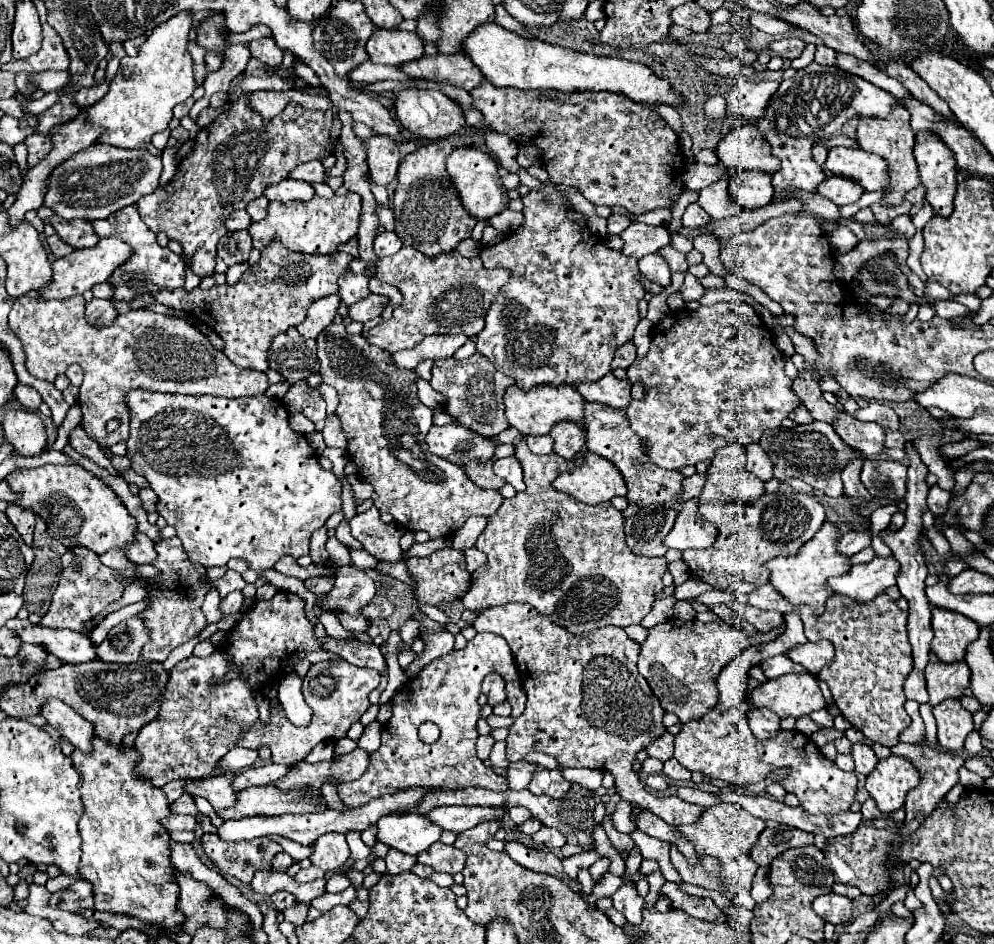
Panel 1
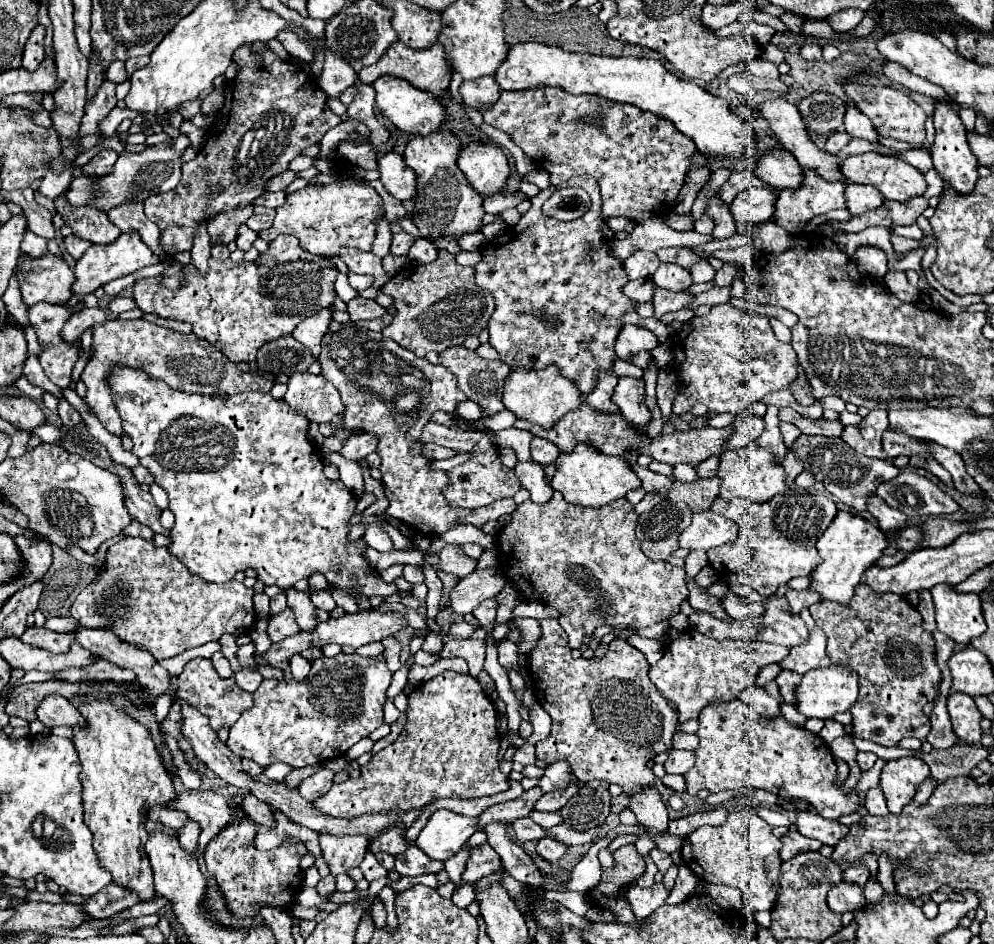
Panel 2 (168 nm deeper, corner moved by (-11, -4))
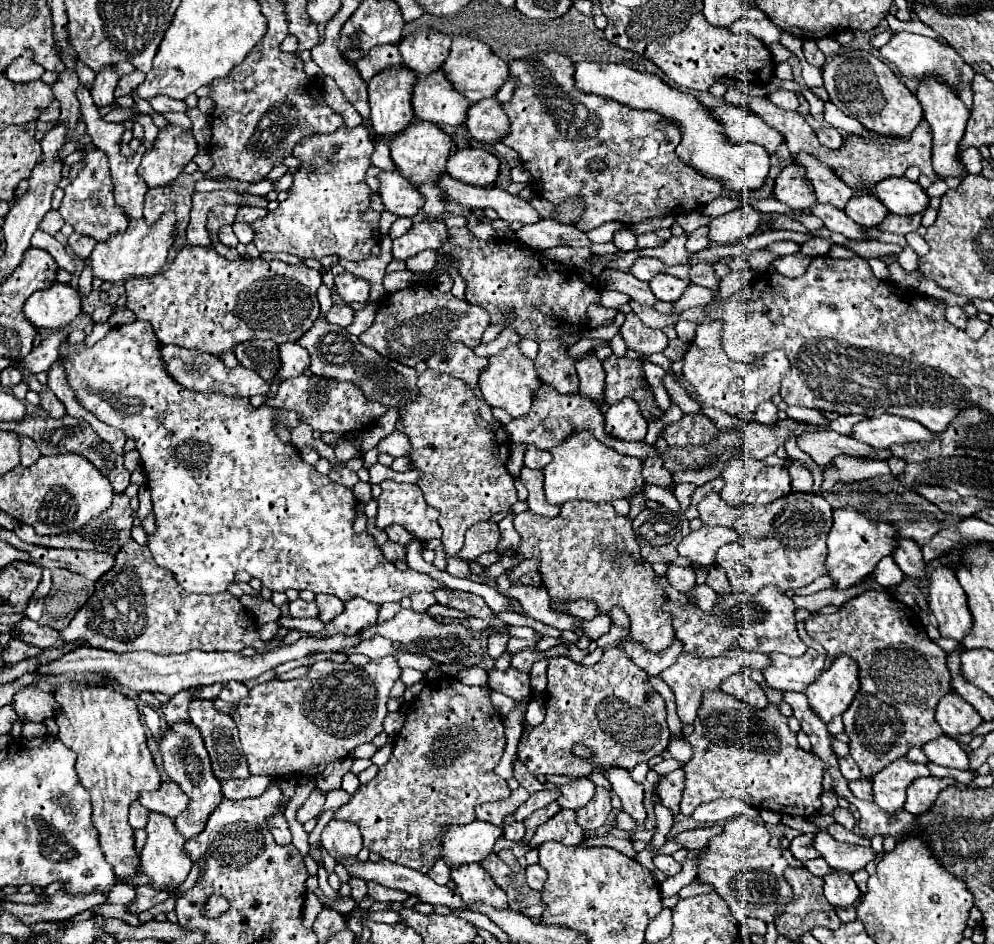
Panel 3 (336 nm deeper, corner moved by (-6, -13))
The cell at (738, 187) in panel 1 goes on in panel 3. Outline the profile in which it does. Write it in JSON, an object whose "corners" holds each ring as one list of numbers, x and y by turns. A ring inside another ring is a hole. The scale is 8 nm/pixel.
{"corners":[[735,208,709,222,709,240,715,244,737,244,759,228,761,216,755,208]]}

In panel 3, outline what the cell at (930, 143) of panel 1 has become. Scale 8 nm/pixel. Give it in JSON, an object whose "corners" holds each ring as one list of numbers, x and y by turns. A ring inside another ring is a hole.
{"corners":[[921,80,917,86,917,98,925,110,925,120,929,122,929,126,933,130,933,170,941,178,963,174,965,166,961,162,957,162,957,146,959,146,959,140,963,138,971,112,961,102,957,92,953,92,953,88,949,88,947,84,941,84,937,80]]}

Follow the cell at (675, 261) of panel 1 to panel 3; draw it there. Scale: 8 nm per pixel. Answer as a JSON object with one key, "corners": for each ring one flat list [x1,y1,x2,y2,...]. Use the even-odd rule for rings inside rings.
{"corners":[[637,258,631,266,631,274,639,280,651,280,661,272,661,268,665,268,665,264,661,264,661,260,657,258]]}

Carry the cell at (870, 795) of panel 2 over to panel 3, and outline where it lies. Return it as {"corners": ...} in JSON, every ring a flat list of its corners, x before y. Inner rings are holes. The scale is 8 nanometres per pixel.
{"corners":[[861,778,861,780,855,780,855,782,849,782,849,788,851,788,851,792,855,794,855,798,859,798,859,800,873,800,873,794,871,794,871,780,865,780,865,778]]}

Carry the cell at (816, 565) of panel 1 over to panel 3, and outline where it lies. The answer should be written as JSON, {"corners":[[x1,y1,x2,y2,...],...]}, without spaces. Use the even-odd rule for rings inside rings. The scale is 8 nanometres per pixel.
{"corners":[[855,506,835,508,833,528,827,538,829,556,825,562,829,576,835,580,835,588,839,590,851,588,853,584,861,582,867,574,871,574,883,556,893,554,893,550,897,548,897,538,899,538,899,530,897,526,889,524,889,520,873,520]]}

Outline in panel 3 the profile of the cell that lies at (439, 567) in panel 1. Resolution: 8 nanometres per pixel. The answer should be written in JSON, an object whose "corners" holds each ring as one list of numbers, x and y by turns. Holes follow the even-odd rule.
{"corners":[[425,370,417,378,417,398,411,400,401,408,399,420,403,424,403,434,411,440,409,460,411,468,423,472,423,478,419,478,415,484,421,488,425,502,439,510,439,524,443,528,443,546,447,552,447,572,457,578,469,576,469,562,459,560,455,554,463,546,463,536,467,528,473,524,491,518,497,512,509,510,517,502,517,490,513,484,513,478,509,476,505,462,509,458,509,438,505,434,505,428,493,418,491,406,483,400,473,396,473,390,463,380,457,380,453,376,445,376,443,372,429,372]]}

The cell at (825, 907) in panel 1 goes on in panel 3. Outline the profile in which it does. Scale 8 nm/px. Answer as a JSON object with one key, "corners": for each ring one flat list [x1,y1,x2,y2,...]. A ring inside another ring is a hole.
{"corners":[[831,872,827,876,823,876,823,890,825,890,825,898,829,900,829,904,833,906,851,906,859,896,859,888,853,882,849,872]]}

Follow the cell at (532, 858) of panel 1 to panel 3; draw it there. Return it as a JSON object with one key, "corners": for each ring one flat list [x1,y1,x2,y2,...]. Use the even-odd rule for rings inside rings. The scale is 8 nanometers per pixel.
{"corners":[[519,786,505,800,478,805,475,808,476,818,478,820,487,820,491,824,502,827,503,818,513,814,527,798,529,798,529,792]]}

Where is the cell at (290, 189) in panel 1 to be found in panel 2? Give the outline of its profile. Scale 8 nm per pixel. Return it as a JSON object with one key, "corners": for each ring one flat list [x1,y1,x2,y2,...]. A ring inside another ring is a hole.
{"corners":[[268,191,268,193,262,193,258,199,254,199,254,205,264,205,264,207,280,207,284,201,286,201,286,191]]}

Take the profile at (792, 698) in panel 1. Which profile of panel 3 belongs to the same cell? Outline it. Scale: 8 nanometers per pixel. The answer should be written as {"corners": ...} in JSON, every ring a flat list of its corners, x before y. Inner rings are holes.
{"corners":[[839,656,833,666,821,674,819,680,815,680,809,688,807,688,807,698,809,698,809,704,813,708,813,712,817,716,821,716,821,720,829,722,833,716,837,714,843,714,849,704,853,702,853,696,857,694,859,690,859,668,857,668,857,662,851,658,851,656]]}

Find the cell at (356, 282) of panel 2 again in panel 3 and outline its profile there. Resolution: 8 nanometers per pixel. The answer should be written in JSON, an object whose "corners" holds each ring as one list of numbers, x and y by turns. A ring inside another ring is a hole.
{"corners":[[341,272,339,276,335,276,335,290,341,296,343,302,351,304,351,302,369,302,369,282,363,278,357,278,349,272]]}

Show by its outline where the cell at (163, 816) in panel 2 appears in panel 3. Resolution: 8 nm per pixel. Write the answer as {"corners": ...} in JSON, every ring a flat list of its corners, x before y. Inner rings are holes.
{"corners":[[137,800,131,804,129,824,131,824,133,828,145,828,145,824,147,824,147,810,145,810]]}

